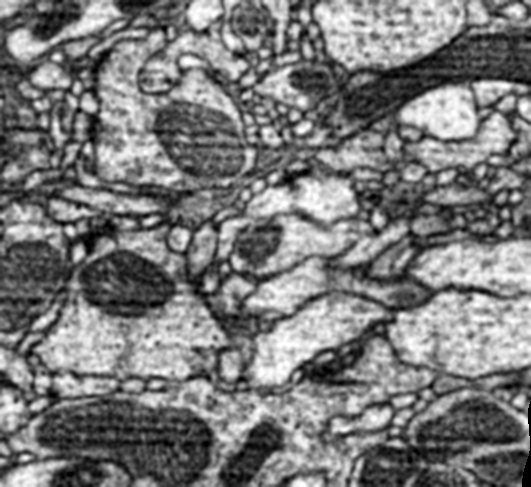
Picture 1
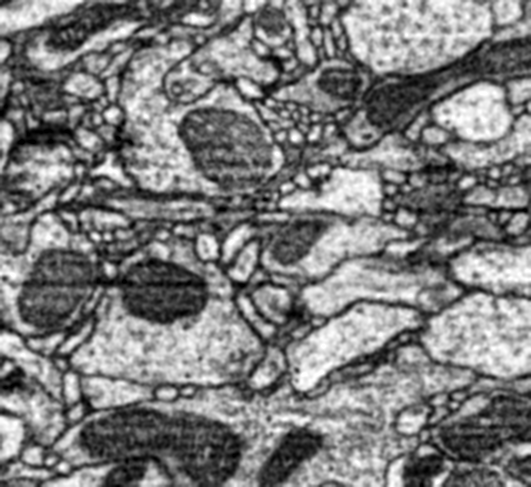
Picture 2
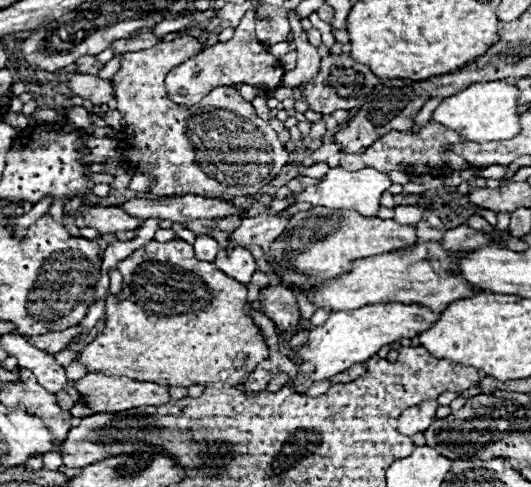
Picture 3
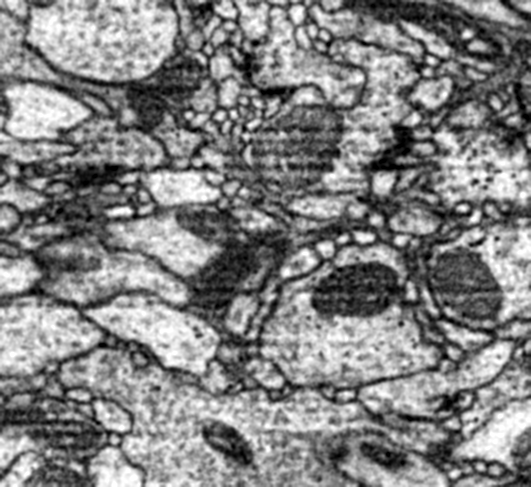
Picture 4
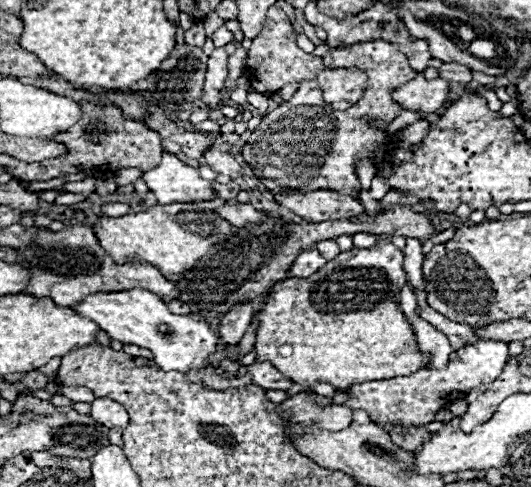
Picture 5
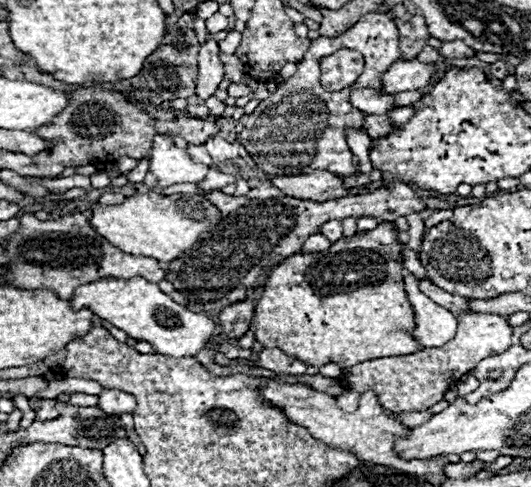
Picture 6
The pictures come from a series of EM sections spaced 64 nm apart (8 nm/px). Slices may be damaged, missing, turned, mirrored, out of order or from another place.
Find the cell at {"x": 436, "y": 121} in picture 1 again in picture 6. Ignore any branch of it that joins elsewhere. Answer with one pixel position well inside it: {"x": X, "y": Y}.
{"x": 15, "y": 106}

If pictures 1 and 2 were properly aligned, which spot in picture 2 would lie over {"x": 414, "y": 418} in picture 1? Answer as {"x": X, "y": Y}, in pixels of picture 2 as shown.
{"x": 445, "y": 419}

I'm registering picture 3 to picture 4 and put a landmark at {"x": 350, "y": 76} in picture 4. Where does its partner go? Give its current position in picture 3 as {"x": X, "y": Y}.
{"x": 180, "y": 76}

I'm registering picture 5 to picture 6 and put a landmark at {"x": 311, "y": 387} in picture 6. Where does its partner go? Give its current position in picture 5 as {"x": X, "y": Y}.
{"x": 303, "y": 404}

